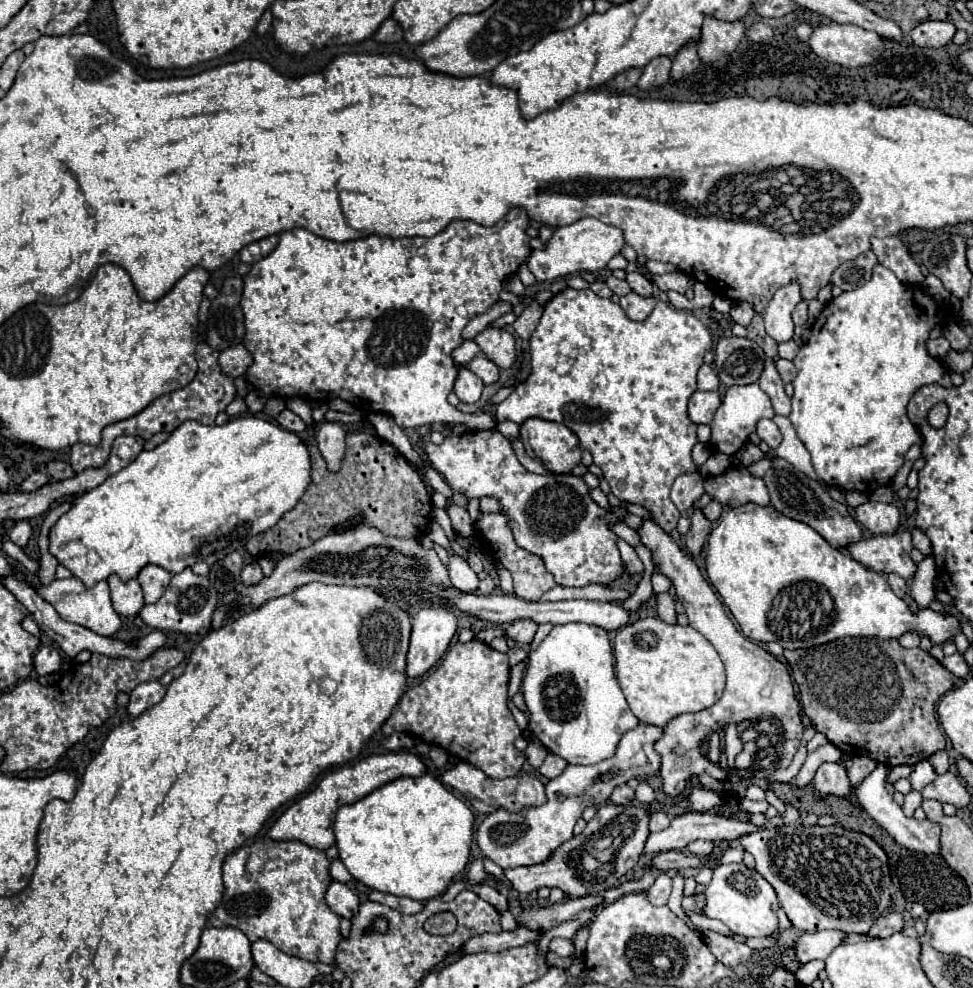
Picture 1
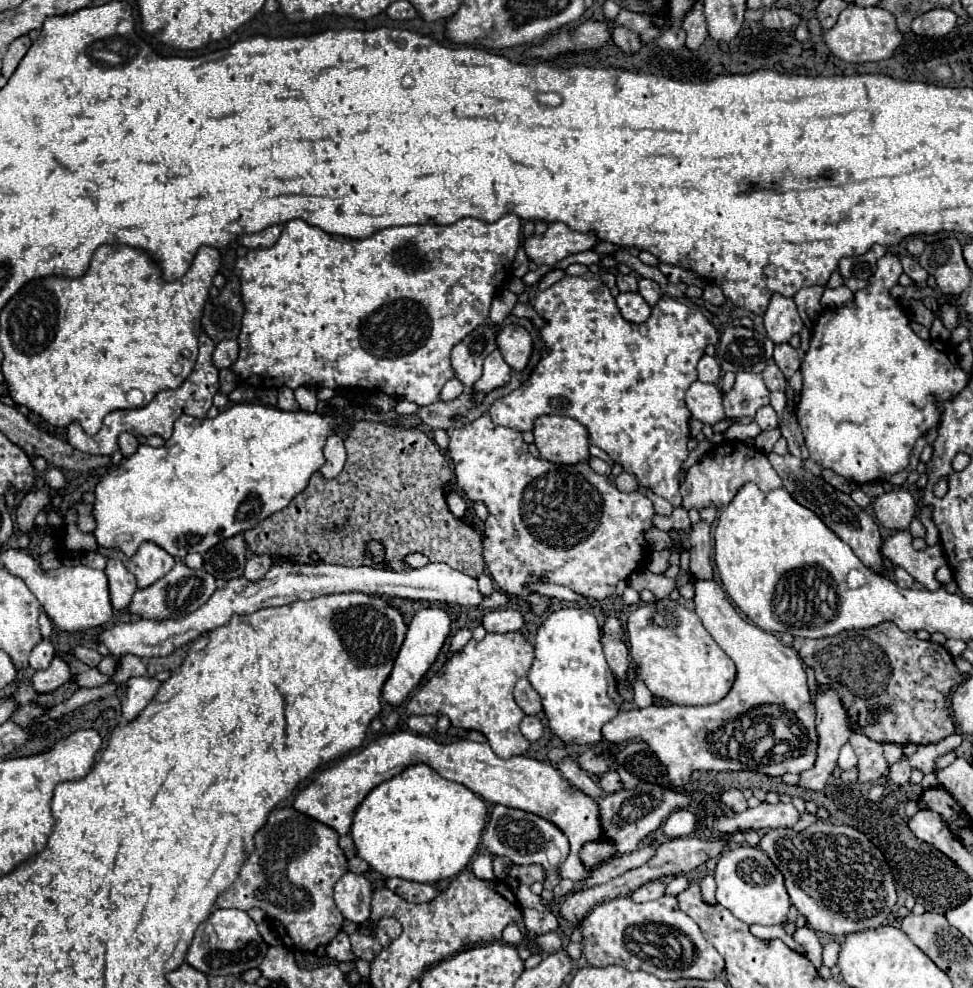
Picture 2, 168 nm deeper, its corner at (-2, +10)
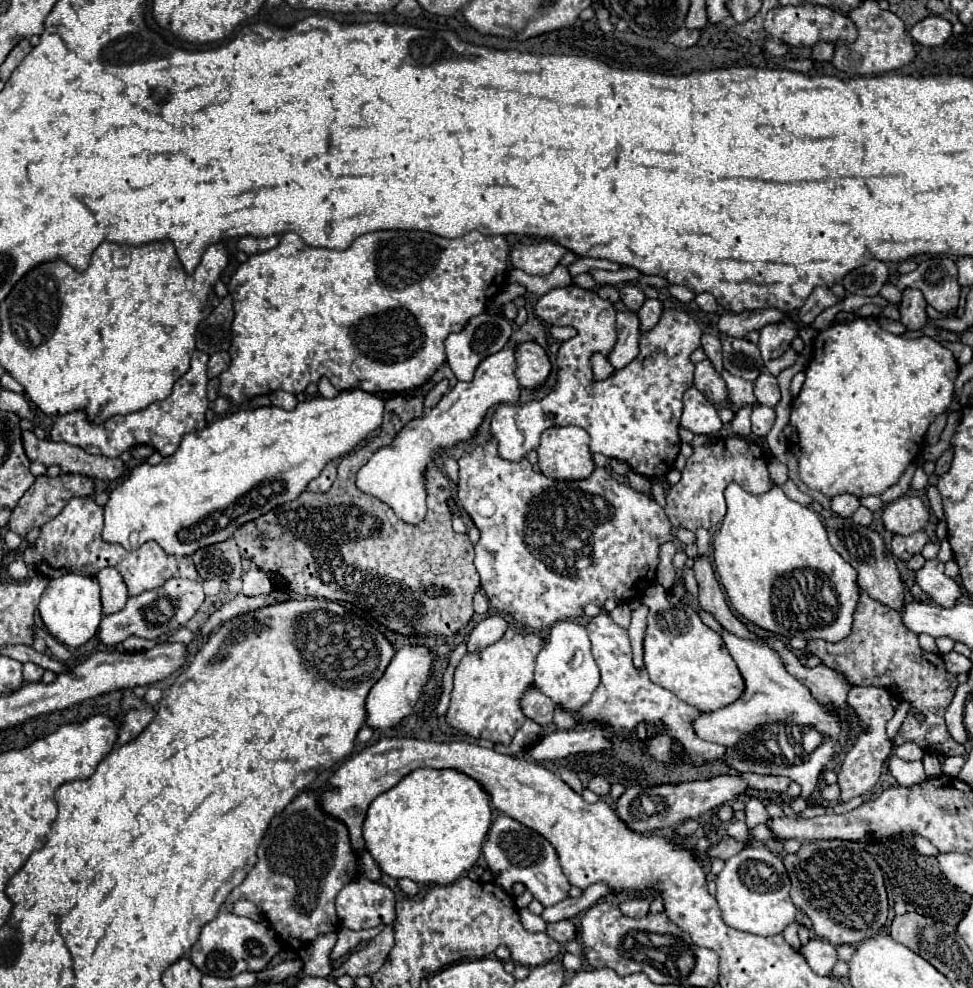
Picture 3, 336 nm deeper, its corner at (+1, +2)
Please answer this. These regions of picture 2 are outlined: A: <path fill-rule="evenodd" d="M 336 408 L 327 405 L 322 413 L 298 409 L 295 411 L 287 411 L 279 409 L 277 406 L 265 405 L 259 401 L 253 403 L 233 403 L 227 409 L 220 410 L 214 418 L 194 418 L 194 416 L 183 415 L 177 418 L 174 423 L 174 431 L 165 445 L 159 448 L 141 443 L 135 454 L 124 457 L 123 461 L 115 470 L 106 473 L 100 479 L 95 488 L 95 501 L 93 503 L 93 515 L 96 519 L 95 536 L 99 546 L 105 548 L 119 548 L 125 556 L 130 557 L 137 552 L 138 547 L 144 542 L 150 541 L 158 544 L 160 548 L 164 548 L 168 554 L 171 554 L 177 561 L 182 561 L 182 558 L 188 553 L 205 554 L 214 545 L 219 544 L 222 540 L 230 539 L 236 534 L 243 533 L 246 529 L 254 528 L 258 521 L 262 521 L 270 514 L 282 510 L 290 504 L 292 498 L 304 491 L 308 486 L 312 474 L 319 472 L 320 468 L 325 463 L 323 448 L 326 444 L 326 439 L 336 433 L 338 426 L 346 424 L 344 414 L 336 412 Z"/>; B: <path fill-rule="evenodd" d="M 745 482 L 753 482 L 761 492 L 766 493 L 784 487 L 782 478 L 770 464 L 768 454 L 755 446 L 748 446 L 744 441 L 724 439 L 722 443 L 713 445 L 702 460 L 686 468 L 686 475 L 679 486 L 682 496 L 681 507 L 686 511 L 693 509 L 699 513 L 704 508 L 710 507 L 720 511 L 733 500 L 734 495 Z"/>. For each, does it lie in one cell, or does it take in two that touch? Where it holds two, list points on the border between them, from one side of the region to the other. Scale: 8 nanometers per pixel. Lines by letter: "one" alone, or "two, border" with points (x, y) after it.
A: one
B: one

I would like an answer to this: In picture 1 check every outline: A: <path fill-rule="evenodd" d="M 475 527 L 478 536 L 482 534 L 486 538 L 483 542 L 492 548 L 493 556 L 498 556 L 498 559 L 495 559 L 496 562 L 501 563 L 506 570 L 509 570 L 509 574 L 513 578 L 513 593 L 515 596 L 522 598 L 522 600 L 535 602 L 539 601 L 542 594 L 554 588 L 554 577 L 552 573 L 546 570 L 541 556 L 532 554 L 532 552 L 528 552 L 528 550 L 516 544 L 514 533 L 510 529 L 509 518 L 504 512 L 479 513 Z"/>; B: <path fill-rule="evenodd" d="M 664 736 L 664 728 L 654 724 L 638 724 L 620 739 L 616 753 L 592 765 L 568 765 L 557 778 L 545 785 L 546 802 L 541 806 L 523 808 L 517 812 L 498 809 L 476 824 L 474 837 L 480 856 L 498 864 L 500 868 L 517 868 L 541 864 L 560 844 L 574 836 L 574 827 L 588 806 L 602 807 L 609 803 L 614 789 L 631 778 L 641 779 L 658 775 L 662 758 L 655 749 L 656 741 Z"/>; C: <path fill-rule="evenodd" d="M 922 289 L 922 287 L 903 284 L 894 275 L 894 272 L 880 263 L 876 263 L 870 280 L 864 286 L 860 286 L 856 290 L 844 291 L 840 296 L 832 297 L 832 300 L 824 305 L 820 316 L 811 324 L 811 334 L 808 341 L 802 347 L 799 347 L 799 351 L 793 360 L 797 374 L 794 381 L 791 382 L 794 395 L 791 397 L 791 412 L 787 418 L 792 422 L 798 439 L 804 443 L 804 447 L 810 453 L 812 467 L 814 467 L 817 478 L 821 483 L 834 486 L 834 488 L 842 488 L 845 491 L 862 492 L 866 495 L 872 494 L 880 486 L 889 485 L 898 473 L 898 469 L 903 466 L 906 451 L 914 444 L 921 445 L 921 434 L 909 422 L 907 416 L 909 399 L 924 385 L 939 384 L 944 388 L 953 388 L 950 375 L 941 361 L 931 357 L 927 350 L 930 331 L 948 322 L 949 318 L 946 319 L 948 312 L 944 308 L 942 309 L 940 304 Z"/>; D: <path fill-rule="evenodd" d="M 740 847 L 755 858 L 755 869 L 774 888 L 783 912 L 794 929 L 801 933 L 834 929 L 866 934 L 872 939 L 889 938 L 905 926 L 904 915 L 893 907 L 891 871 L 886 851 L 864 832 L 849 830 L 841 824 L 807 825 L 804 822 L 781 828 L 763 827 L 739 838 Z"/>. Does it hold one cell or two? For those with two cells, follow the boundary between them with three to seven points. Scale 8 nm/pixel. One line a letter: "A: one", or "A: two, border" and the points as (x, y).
A: one
B: one
C: one
D: two, border (885, 911), (872, 922), (865, 933)

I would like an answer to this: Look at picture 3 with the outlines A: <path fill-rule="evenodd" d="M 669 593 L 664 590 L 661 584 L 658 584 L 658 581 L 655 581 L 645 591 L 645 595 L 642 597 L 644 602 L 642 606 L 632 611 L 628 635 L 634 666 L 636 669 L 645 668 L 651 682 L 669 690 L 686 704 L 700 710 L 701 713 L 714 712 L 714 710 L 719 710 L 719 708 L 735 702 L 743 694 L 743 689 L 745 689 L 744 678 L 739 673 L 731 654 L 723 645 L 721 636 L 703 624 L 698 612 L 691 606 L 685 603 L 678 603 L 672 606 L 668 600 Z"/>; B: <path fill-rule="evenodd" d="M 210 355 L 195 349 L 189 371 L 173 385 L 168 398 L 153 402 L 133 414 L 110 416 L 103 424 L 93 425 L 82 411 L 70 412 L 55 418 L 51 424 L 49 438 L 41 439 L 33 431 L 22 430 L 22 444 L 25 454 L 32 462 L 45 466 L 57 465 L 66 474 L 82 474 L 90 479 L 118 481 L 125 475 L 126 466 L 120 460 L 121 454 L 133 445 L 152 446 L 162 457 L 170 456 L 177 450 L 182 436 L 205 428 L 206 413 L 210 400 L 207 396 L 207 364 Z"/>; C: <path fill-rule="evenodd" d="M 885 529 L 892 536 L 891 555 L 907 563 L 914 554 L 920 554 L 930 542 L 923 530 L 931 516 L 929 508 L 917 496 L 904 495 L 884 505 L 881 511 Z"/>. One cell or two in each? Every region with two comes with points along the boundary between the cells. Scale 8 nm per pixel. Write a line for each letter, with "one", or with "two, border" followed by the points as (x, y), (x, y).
A: two, border (643, 603), (648, 607), (642, 640), (643, 664), (645, 667)
B: two, border (48, 438), (76, 445), (88, 453), (119, 458)
C: two, border (922, 529), (906, 535), (898, 533), (894, 535)

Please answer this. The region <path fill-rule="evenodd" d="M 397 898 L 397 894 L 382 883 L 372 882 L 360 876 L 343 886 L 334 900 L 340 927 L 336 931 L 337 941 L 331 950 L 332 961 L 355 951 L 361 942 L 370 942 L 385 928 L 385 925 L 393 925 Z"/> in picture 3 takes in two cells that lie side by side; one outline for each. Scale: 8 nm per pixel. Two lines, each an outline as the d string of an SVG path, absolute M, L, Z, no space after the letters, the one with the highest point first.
M358 877L341 888L334 900L340 927L350 930L393 925L397 894L380 882Z
M379 924L375 928L363 929L363 930L350 930L350 928L339 927L337 934L337 941L333 950L331 950L332 961L348 955L350 952L355 951L355 948L361 944L361 942L370 942L372 938L375 938L381 930L385 928L385 925Z

